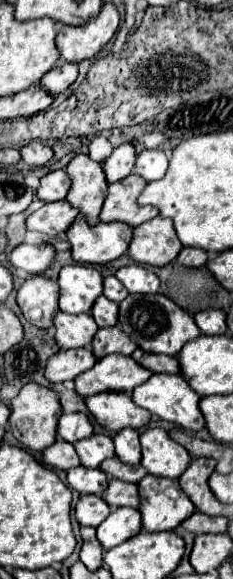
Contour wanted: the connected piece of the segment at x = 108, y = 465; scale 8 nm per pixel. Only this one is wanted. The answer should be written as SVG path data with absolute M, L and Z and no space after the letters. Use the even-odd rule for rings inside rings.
M117 457L105 459L105 463L101 463L99 469L105 471L109 479L119 479L121 475L145 475L145 473L147 473L145 467L141 467L141 465L125 465L125 463L121 463Z

